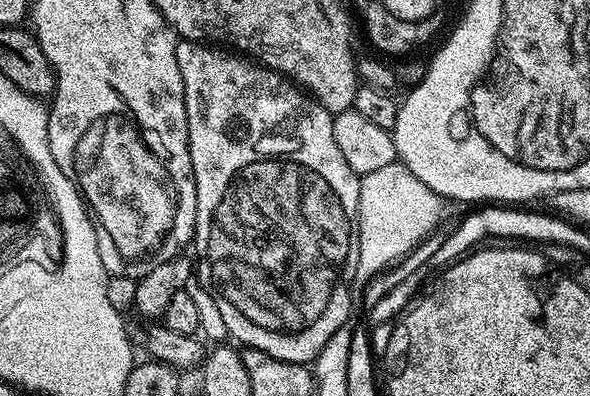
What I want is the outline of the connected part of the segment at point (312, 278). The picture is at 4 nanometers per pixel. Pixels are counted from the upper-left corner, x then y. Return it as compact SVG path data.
M181 39L175 47L175 59L179 63L179 75L183 75L189 150L197 192L196 280L201 282L207 295L215 299L215 307L219 307L219 315L223 315L223 323L227 323L229 337L234 342L242 341L242 346L258 349L275 359L300 365L312 362L313 358L319 355L319 351L323 351L323 343L327 343L327 339L331 339L350 320L349 308L353 305L353 297L349 294L349 289L351 290L353 285L355 267L359 259L357 212L361 177L355 171L351 171L351 167L347 167L347 159L343 159L343 154L335 143L334 114L325 110L308 92L302 91L288 77L276 73L273 69L266 69L264 65L254 63L236 52L226 51L209 43Z

